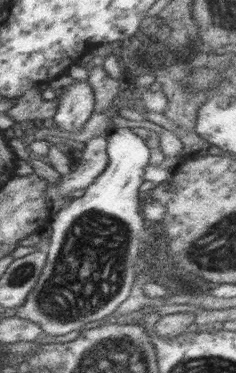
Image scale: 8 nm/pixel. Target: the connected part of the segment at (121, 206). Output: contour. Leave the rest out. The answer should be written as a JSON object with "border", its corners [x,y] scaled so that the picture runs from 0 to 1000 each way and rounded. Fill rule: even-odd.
{"border":[[[466,330],[458,354],[449,399],[462,434],[449,453],[364,504],[356,523],[305,534],[280,555],[220,576],[195,705],[165,753],[123,786],[102,818],[72,826],[76,850],[169,871],[182,898],[280,898],[403,874],[564,788],[581,748],[585,678],[610,630],[610,582],[606,563],[593,560],[585,507],[614,485],[636,397],[551,343],[483,343]]]}

